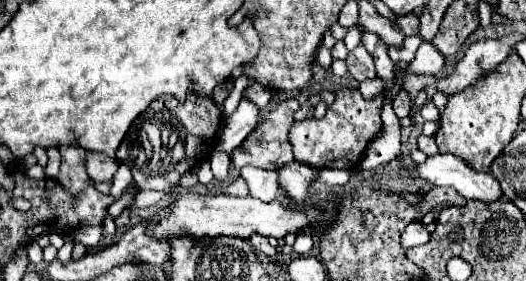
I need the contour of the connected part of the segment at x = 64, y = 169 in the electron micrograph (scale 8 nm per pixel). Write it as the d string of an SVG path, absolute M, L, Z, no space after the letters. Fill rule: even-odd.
M59 145L61 167L59 167L59 183L67 187L73 195L87 187L87 171L85 171L85 149L77 145Z

